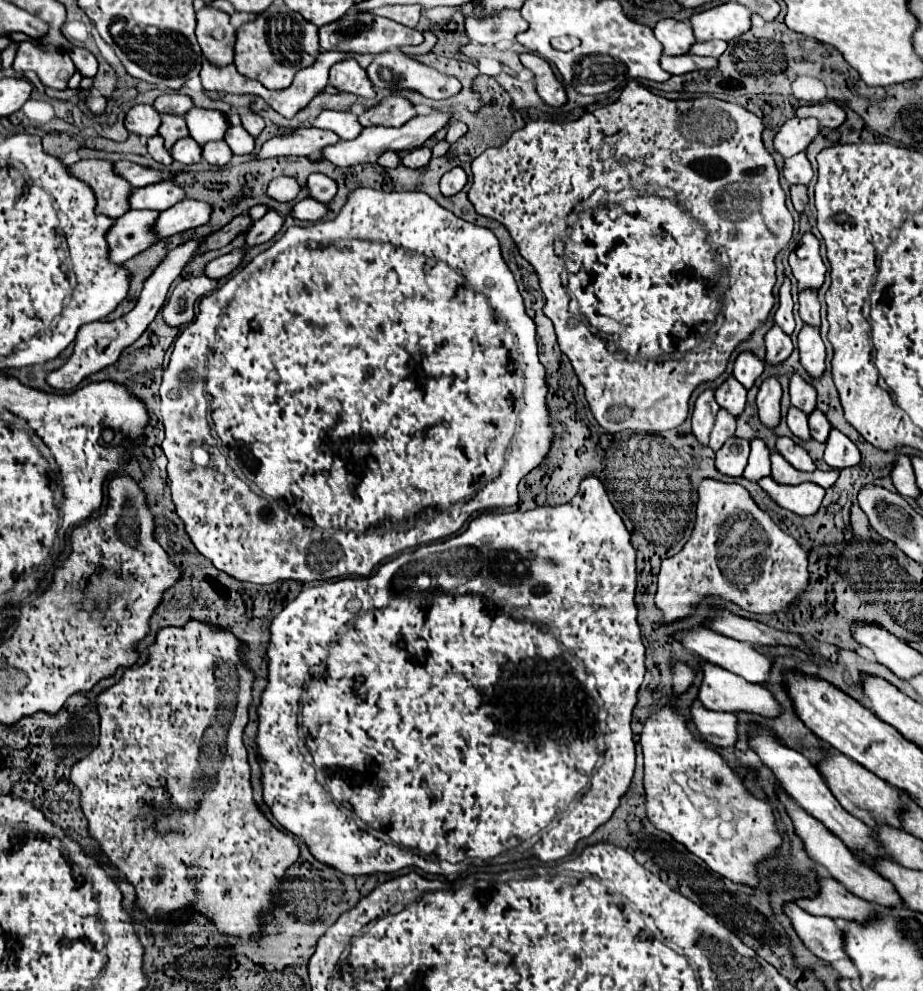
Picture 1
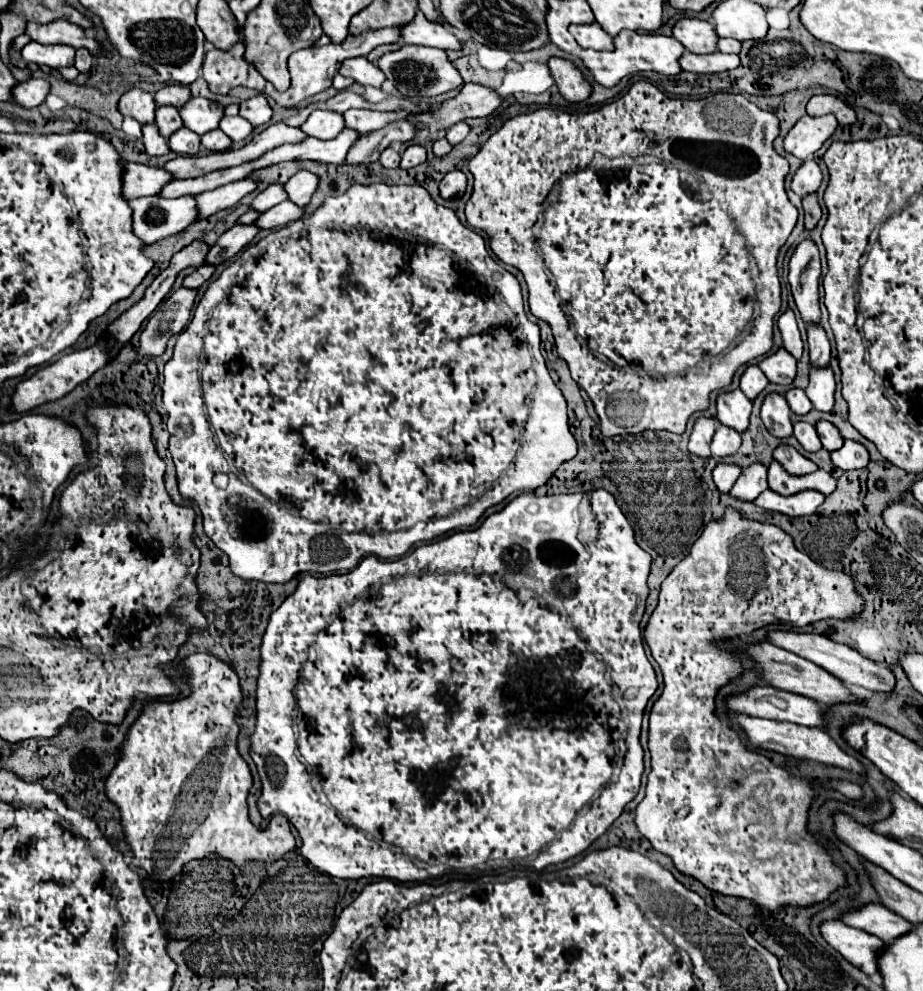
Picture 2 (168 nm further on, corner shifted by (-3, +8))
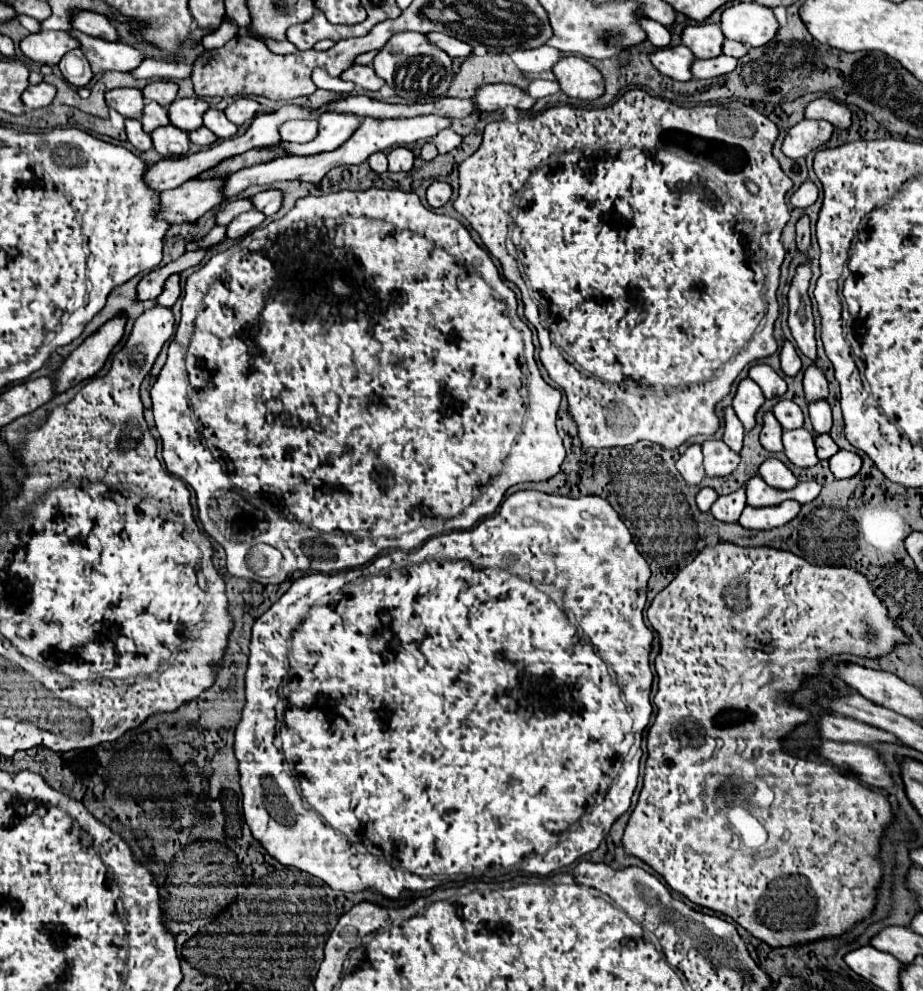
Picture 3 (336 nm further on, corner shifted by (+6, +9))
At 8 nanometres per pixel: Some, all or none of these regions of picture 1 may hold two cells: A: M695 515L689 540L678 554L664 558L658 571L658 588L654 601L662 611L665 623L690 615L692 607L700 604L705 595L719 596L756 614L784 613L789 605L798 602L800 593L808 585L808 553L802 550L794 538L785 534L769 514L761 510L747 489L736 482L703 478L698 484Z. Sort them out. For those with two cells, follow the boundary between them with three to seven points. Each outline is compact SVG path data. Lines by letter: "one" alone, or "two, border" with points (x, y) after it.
A: one

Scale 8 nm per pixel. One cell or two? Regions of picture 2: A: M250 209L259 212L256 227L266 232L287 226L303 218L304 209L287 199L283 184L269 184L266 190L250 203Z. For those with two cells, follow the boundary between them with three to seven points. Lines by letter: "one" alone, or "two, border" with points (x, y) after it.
A: two, border (287, 199), (283, 199), (260, 213)

